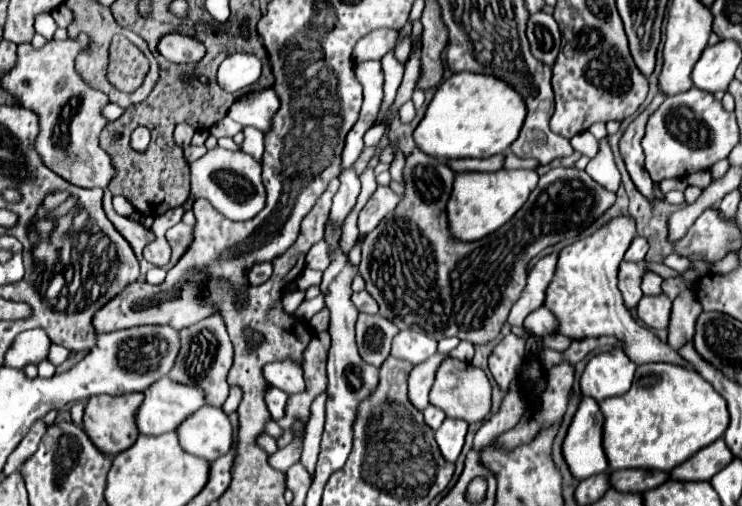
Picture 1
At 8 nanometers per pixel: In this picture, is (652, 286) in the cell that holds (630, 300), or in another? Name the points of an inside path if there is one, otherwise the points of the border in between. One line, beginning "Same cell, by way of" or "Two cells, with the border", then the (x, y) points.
Two cells, with the border (643, 296), (641, 285), (644, 276), (647, 273), (653, 272), (654, 274), (658, 274), (658, 276), (662, 277), (663, 279)

